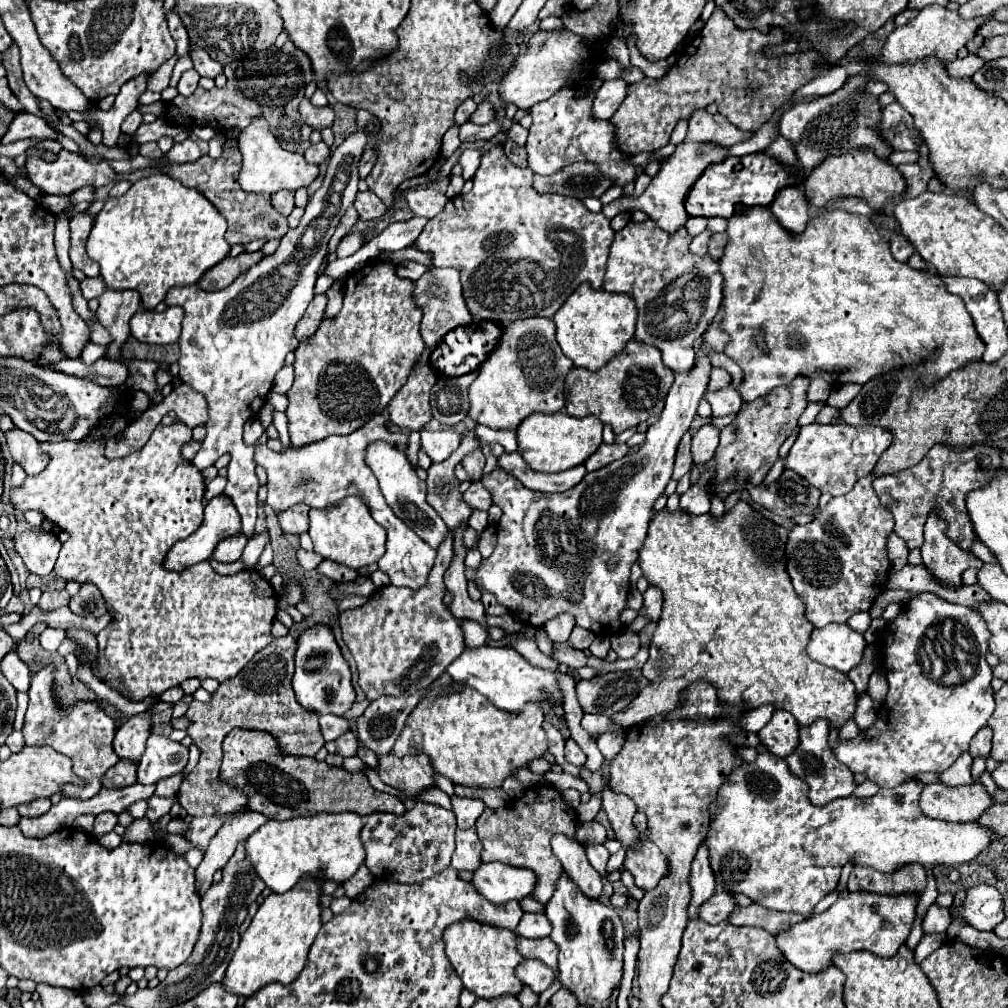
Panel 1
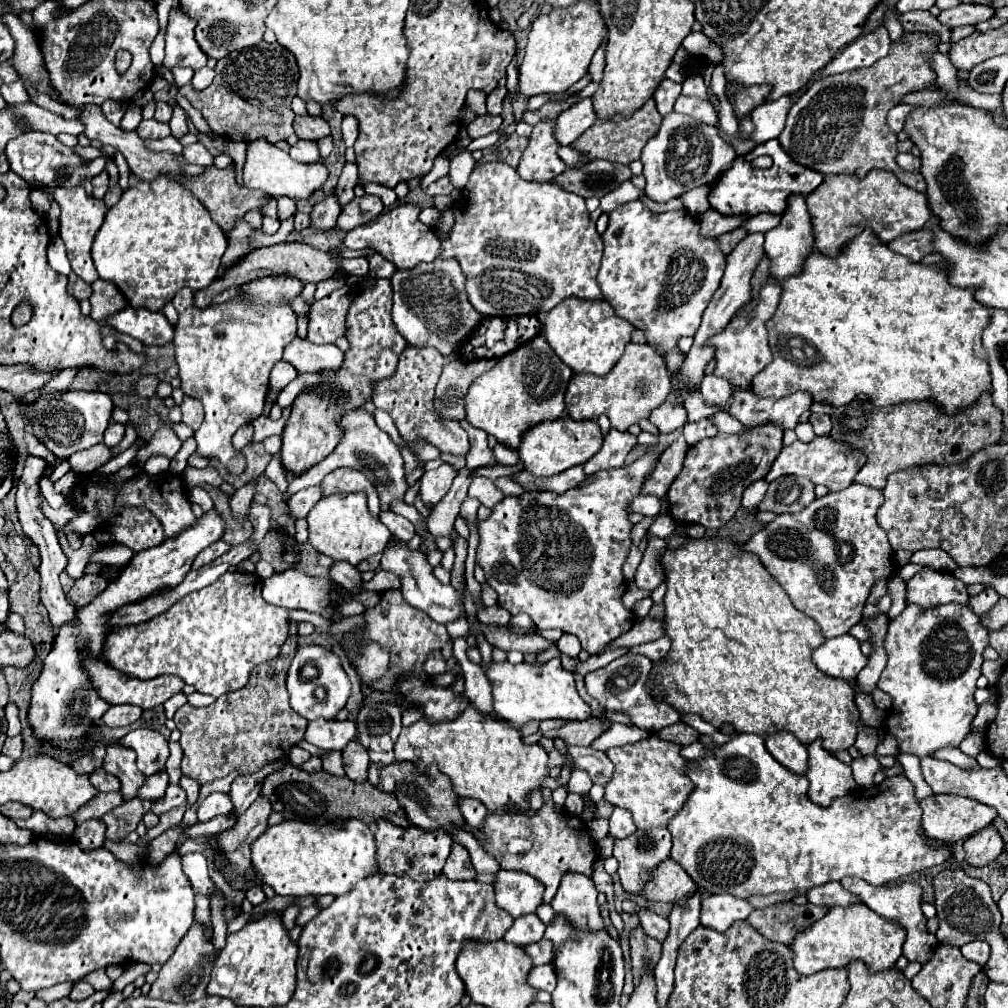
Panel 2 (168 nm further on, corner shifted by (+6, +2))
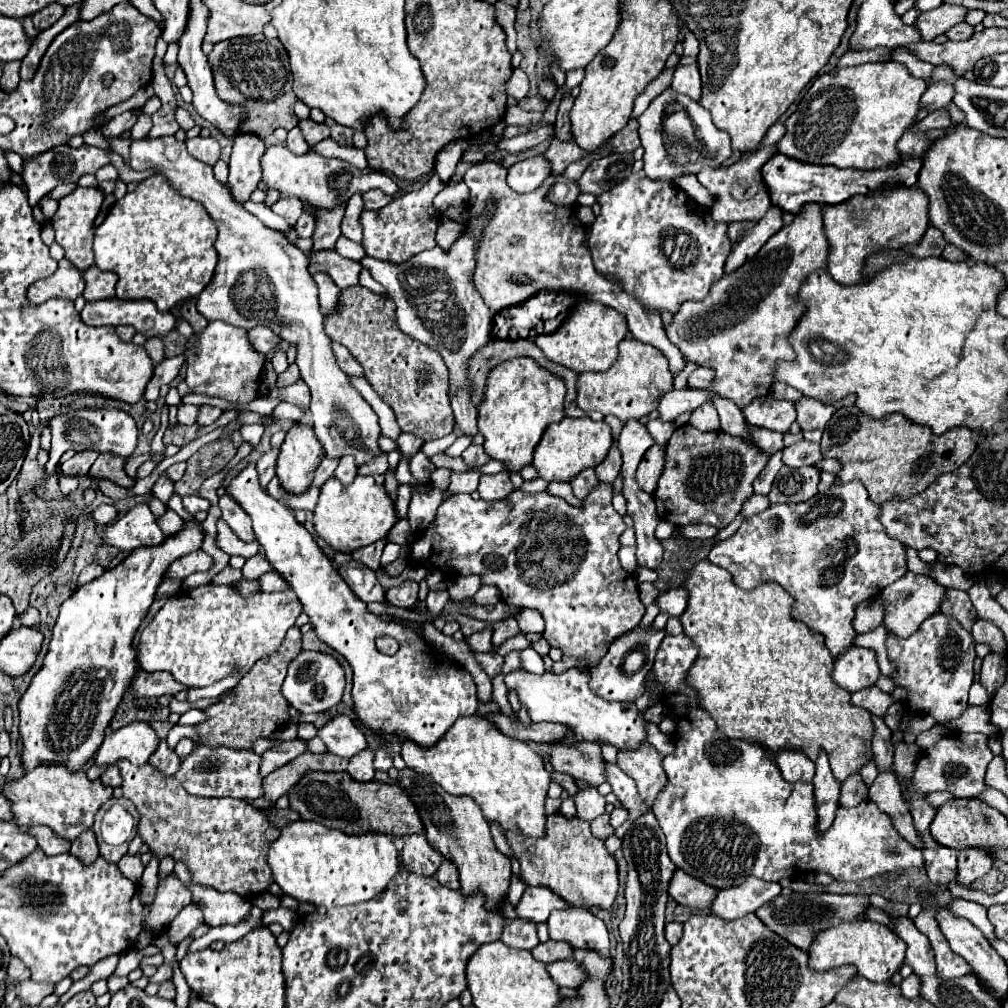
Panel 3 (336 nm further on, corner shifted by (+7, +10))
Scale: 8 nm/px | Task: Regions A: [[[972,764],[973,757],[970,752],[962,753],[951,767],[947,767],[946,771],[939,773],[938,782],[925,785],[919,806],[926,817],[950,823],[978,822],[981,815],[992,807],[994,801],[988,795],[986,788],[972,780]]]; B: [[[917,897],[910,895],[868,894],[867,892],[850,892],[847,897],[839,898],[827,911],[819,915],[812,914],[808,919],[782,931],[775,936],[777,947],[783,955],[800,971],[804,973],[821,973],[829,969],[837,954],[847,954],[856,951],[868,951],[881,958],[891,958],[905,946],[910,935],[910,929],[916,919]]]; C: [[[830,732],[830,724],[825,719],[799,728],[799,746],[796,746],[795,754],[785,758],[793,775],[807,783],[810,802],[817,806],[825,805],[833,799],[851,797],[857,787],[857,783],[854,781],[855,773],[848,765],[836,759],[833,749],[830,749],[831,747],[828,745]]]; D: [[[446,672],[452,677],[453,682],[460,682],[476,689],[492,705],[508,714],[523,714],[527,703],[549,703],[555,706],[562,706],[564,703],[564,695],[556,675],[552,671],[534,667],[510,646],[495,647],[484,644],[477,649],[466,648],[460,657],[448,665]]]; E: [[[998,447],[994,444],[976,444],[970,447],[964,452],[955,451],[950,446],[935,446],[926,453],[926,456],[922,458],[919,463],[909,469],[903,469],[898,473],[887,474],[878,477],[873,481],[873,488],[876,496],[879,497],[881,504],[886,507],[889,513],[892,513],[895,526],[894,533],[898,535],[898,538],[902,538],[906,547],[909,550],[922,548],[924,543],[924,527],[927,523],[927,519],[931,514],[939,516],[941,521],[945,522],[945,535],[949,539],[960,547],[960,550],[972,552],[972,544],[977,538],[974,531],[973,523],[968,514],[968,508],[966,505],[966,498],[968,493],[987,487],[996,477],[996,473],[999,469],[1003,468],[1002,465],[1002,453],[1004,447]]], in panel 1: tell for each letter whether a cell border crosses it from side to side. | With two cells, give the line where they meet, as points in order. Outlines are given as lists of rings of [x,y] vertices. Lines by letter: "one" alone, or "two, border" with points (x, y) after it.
A: two, border (974, 781), (959, 786), (947, 786), (938, 782)
B: one
C: one
D: one
E: one

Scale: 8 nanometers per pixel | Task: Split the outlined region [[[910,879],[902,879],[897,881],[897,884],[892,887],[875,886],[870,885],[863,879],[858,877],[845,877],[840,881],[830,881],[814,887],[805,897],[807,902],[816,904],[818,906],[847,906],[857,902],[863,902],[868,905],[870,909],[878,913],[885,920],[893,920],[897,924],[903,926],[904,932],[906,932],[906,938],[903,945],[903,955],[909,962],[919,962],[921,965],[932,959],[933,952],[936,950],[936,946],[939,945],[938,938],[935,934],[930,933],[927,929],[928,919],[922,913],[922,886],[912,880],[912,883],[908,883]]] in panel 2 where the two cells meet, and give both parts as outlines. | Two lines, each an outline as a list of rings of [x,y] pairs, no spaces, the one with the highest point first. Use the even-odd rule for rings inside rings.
[[[845,877],[845,879],[840,880],[843,889],[847,889],[850,894],[859,897],[861,902],[868,905],[870,909],[878,913],[885,920],[893,920],[897,924],[903,926],[904,932],[906,932],[906,938],[903,945],[903,955],[909,962],[919,962],[921,965],[932,959],[933,952],[936,950],[936,946],[939,945],[938,938],[935,934],[930,933],[927,929],[928,919],[922,913],[922,886],[912,880],[912,883],[908,883],[910,879],[902,879],[902,881],[897,881],[897,884],[892,887],[886,886],[875,886],[870,885],[863,879],[858,877]]]
[[[830,881],[814,887],[805,897],[808,899],[807,902],[816,904],[818,906],[847,906],[853,903],[861,902],[859,897],[850,894],[847,889],[843,889],[840,881]]]

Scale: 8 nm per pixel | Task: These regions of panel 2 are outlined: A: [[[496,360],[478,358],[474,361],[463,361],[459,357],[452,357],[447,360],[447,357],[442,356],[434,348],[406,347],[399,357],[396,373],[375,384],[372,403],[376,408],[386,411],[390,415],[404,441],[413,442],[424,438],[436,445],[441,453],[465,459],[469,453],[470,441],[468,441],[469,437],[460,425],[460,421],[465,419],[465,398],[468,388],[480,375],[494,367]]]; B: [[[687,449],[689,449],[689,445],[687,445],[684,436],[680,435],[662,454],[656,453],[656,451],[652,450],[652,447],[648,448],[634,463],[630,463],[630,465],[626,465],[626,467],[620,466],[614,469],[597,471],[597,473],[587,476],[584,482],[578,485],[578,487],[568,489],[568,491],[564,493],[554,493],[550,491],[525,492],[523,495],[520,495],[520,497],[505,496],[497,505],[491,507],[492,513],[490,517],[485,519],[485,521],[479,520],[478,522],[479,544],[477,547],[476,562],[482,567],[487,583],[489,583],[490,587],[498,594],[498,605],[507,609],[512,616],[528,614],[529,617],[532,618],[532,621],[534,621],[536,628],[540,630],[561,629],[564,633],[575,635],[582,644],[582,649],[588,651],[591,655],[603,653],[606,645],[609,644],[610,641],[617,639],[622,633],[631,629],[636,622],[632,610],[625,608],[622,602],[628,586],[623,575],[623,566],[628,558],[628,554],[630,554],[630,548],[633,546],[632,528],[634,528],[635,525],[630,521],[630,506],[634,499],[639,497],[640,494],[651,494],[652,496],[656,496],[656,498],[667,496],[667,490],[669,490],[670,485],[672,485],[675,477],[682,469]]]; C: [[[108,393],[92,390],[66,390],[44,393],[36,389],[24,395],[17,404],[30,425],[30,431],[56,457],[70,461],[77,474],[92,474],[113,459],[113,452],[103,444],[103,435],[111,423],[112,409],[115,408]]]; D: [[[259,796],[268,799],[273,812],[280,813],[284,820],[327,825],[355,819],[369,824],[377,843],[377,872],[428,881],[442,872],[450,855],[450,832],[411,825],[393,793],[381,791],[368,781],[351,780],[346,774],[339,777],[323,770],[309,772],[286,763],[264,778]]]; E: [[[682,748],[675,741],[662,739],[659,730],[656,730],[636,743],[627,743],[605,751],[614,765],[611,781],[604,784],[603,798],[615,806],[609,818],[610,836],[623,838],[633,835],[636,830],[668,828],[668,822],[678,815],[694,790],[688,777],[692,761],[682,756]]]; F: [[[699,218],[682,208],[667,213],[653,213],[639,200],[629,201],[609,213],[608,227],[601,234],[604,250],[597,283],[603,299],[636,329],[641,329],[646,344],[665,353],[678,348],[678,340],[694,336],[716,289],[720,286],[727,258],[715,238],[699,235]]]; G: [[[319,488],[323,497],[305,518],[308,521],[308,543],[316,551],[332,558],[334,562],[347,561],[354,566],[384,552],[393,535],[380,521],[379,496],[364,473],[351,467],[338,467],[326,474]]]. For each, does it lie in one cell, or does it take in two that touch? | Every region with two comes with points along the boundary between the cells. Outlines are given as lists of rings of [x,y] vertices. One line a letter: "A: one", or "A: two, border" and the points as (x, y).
A: two, border (447, 360), (443, 364), (434, 387), (433, 406), (441, 416), (459, 422)
B: two, border (661, 454), (648, 473), (642, 487), (643, 493)
C: two, border (102, 444), (92, 444), (87, 448), (80, 449), (74, 452), (68, 459)
D: two, border (370, 825), (379, 818), (388, 819), (400, 827), (410, 825)
E: two, border (615, 807), (626, 808), (631, 813), (632, 820), (637, 829)
F: one
G: two, border (323, 497), (337, 491), (361, 491), (366, 495), (367, 509), (375, 517), (379, 518)

